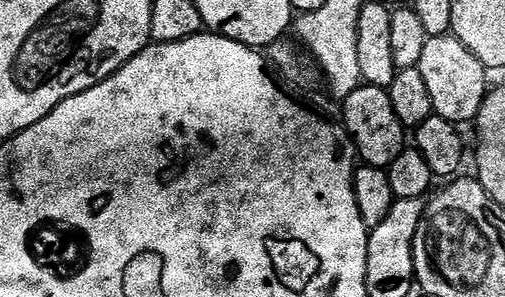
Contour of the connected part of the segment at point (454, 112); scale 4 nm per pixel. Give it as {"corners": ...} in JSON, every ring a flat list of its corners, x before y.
{"corners":[[452,34,429,37,427,46,423,46,423,58,419,58,416,68,423,74,423,82,431,94,431,102,436,115,458,126,465,126,468,120,469,123,476,121,481,113,481,104,487,95,487,87,485,88,487,69,479,62,479,58,475,58,475,54,471,54,471,50,467,50,467,46,463,46,463,42,459,42]]}

